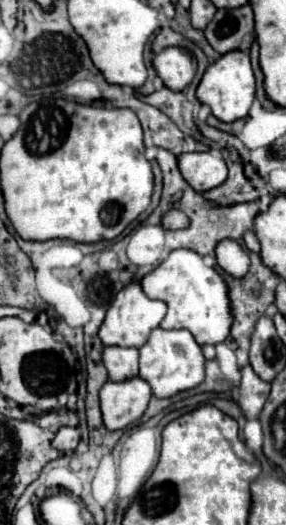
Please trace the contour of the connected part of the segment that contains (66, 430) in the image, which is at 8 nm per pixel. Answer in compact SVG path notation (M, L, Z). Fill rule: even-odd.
M61 427L57 433L55 433L55 439L53 439L53 447L61 453L71 453L75 451L77 443L81 441L81 435L77 429L73 427Z

